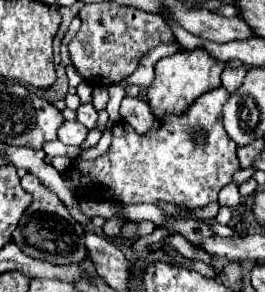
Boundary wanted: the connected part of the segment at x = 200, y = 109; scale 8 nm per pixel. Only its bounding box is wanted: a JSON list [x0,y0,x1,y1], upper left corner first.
[64,86,240,210]

